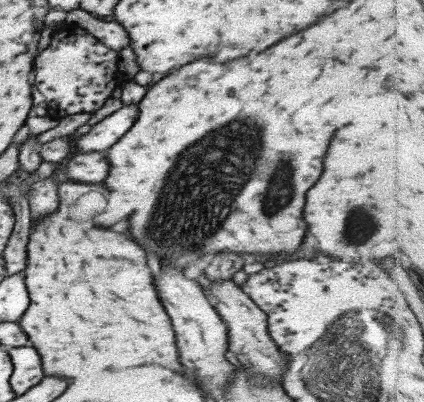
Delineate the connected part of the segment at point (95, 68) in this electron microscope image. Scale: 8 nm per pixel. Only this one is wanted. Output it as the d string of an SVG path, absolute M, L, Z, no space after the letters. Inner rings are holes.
M66 23L53 33L50 45L40 50L35 58L35 86L45 96L52 118L84 112L96 112L105 104L111 93L126 79L118 70L119 56L116 50L97 40L85 29L74 23Z

